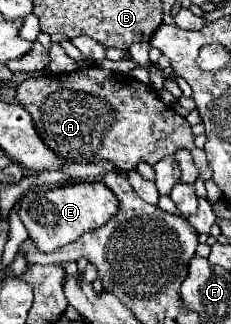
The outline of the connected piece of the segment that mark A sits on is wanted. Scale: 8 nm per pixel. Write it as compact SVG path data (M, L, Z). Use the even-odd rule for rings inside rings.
M85 67L85 69L77 69L77 71L73 71L73 73L65 73L65 75L45 75L45 77L39 77L39 79L27 79L27 81L23 81L19 87L17 87L17 99L19 99L19 103L21 103L21 107L25 107L29 113L31 113L31 117L33 117L33 121L35 121L35 127L37 127L37 133L41 135L41 139L45 141L45 145L49 145L61 159L65 159L67 163L97 163L97 161L113 161L119 169L123 169L123 171L133 171L133 169L137 169L137 165L139 165L139 161L145 161L145 163L149 163L149 165L155 165L157 161L161 161L163 157L167 157L167 155L175 155L179 149L187 149L187 151L191 151L193 153L193 159L195 159L195 165L197 165L197 169L199 169L199 179L203 179L203 181L209 181L211 177L213 177L213 173L211 173L211 169L209 169L209 165L207 165L207 159L205 159L205 151L203 149L197 149L195 147L195 143L193 143L193 133L191 133L191 125L187 123L187 119L185 117L181 117L181 115L177 115L169 105L165 105L159 97L157 97L157 91L153 89L153 87L149 87L149 85L145 85L145 83L141 83L141 81L133 81L133 77L131 75L125 75L125 73L115 73L115 71L105 71L105 69L101 69L101 67Z

